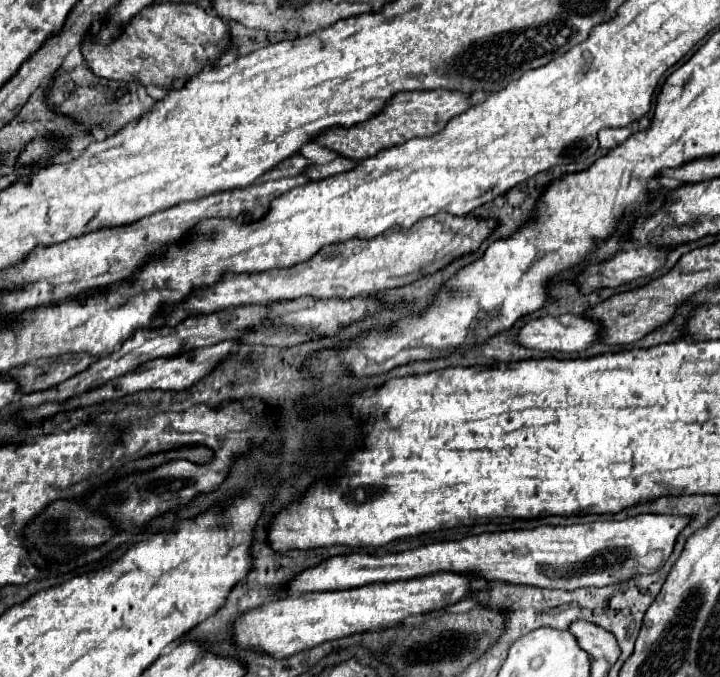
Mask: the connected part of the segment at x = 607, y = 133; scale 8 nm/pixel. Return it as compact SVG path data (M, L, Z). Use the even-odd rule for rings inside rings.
M620 127L620 129L604 129L598 135L600 147L604 147L604 149L614 149L620 143L624 143L628 137L630 137L630 129L626 129L626 127Z

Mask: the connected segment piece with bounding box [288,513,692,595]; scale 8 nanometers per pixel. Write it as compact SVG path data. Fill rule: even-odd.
M636 515L624 521L594 521L586 525L534 529L508 529L498 533L482 533L460 541L430 543L412 551L388 553L382 557L368 553L350 553L332 557L318 567L302 571L288 585L288 593L352 589L378 581L398 581L430 575L436 571L474 573L486 581L502 579L518 585L536 585L546 589L580 589L606 587L636 575L654 573L642 561L652 551L662 551L662 563L670 557L680 531L692 521L692 515Z

